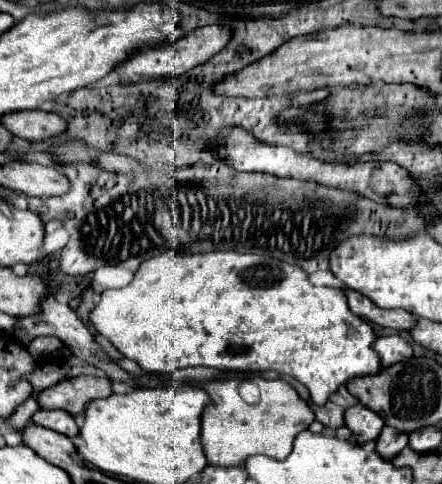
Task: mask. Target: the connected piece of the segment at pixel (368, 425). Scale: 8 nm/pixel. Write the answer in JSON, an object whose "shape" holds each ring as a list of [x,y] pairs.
{"shape":[[[356,403],[356,405],[346,409],[344,425],[352,431],[352,439],[356,443],[364,445],[366,441],[374,441],[380,435],[382,427],[384,427],[384,421],[380,419],[378,413],[374,413],[368,407],[362,407],[360,403]]]}

